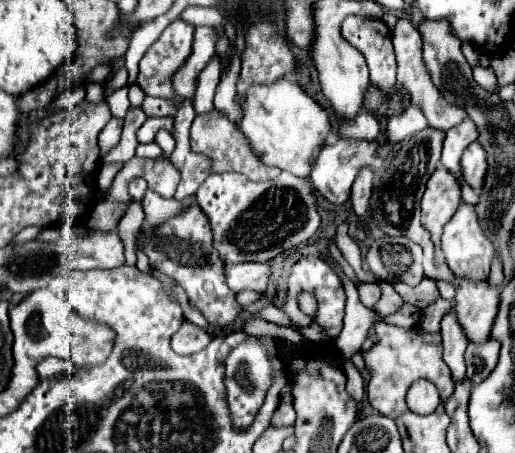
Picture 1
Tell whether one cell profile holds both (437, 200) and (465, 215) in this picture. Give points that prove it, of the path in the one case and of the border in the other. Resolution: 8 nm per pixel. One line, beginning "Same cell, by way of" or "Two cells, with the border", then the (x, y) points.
Two cells, with the border (445, 263), (445, 256), (441, 247), (441, 237), (445, 225), (452, 219), (452, 216), (454, 216), (459, 208), (461, 199)

